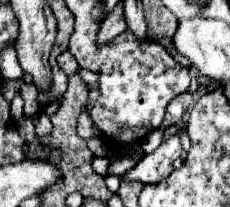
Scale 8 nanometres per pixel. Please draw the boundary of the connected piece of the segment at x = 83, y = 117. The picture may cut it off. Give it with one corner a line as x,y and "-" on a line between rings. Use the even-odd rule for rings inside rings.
90,100
86,102
83,111
79,115
78,125
76,129
78,136
81,137
85,141
87,141
88,139
94,136
93,121
88,115
88,111
87,111
87,106
89,103
90,103

